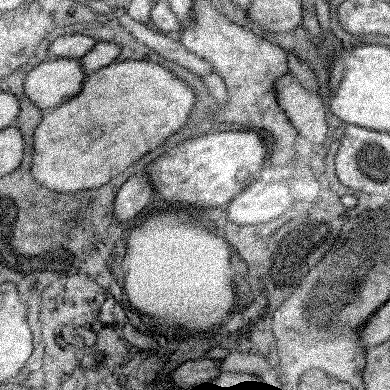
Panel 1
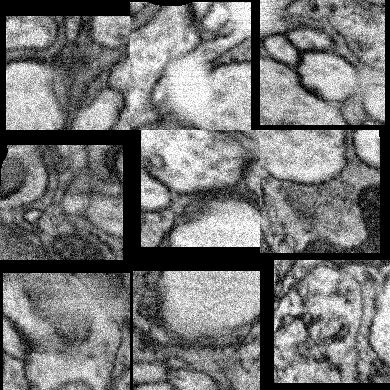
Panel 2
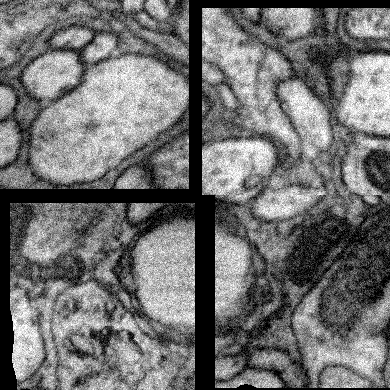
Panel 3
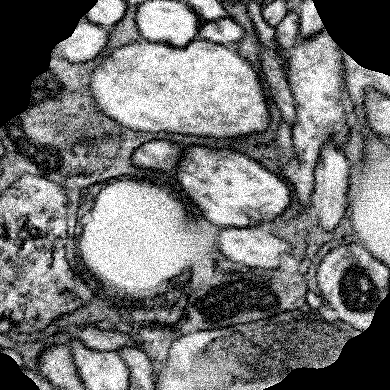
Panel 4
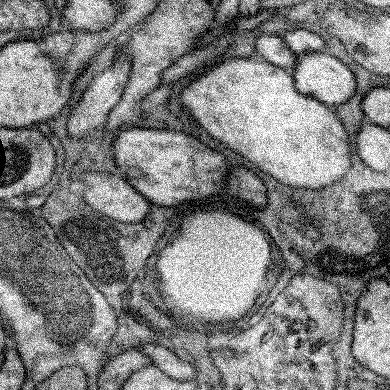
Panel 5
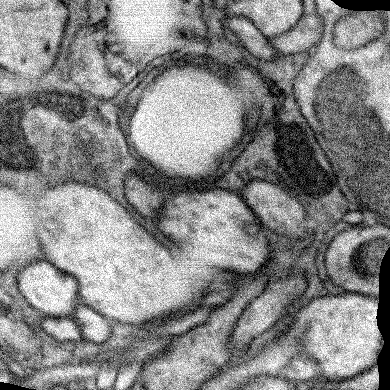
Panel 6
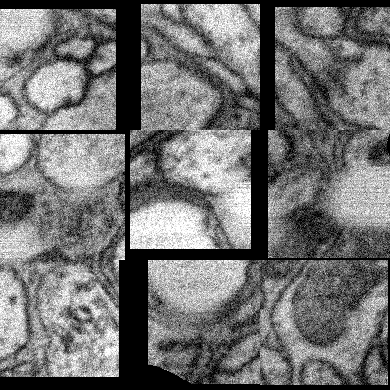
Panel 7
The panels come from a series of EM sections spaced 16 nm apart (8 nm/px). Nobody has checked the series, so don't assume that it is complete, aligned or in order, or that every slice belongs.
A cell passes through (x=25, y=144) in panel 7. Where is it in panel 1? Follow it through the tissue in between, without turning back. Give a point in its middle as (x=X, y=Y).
(x=3, y=152)

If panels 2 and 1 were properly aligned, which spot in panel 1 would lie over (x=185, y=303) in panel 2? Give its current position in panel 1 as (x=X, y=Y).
(x=206, y=292)

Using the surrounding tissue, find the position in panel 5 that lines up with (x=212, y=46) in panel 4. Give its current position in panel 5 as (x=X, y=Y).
(x=276, y=69)

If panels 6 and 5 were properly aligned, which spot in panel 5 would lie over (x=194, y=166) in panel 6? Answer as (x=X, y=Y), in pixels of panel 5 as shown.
(x=199, y=224)

